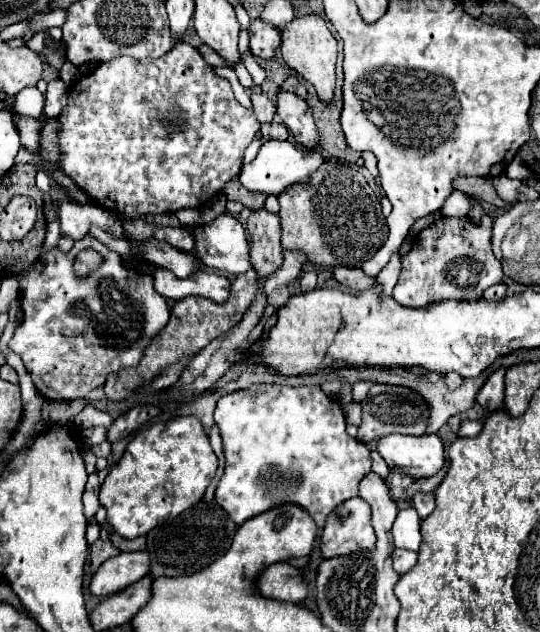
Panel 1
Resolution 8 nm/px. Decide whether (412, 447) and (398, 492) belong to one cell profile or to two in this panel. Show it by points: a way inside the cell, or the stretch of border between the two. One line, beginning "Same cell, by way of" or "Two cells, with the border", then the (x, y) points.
Two cells, with the border (390, 470), (399, 470), (414, 478), (427, 478), (433, 477), (433, 475), (442, 472), (442, 470), (445, 468)

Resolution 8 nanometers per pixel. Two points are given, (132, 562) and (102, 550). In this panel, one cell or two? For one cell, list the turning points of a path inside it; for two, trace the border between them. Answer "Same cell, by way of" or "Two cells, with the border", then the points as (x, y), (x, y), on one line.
Two cells, with the border (92, 572), (97, 571), (97, 569), (106, 560), (109, 560), (111, 557), (116, 557), (117, 555), (119, 555), (120, 552)

